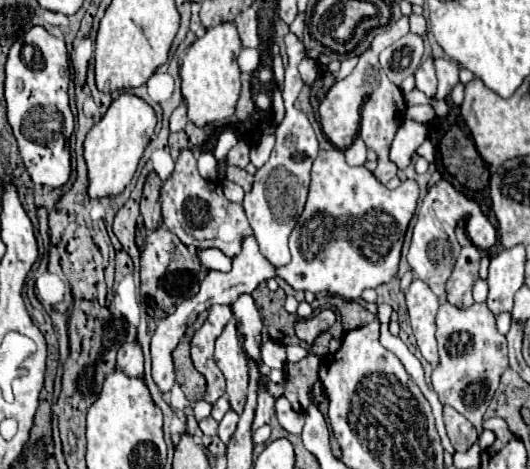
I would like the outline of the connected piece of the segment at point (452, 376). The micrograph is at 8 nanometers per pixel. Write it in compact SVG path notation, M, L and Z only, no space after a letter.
M443 301L435 323L441 363L433 369L433 389L437 391L441 403L455 407L481 433L483 415L499 387L503 371L509 365L507 339L497 331L495 315L489 311L487 303L473 303L471 307L459 309Z

